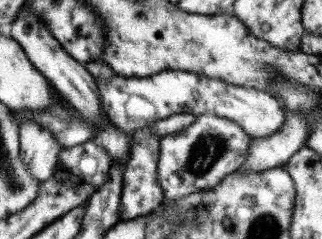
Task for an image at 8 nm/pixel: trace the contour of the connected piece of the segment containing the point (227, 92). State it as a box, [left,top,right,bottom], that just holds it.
[95,70,285,138]

